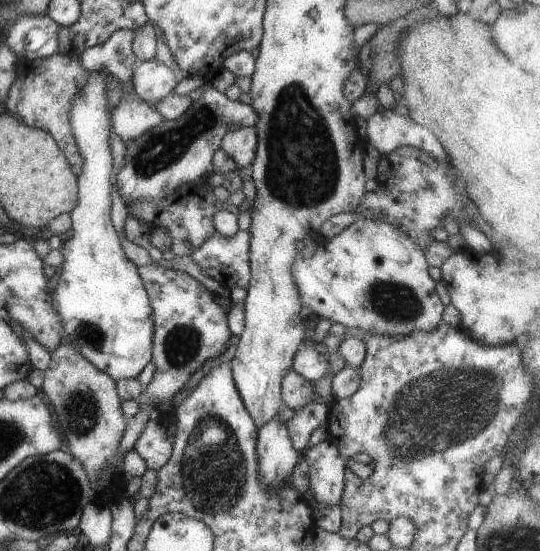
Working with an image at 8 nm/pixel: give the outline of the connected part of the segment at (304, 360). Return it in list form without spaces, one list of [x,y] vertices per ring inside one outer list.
[[[305,341],[301,343],[292,361],[292,371],[304,377],[307,381],[317,381],[329,371],[327,357],[321,355],[311,347],[311,343]]]

